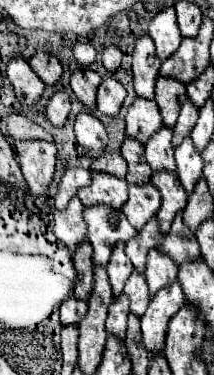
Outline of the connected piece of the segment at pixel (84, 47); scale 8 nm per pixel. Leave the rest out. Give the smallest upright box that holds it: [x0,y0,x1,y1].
[73,41,97,65]

